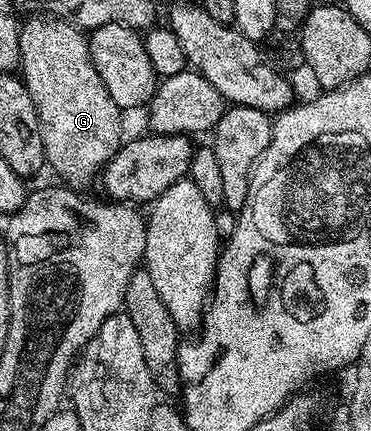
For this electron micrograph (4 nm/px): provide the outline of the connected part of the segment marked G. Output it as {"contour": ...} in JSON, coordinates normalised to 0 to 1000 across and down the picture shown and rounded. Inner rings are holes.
{"contour":[[[159,37],[78,39],[54,58],[49,167],[102,265],[119,367],[127,387],[143,390],[175,429],[226,441],[256,408],[261,415],[278,401],[280,381],[323,346],[329,255],[296,227],[296,209],[275,200],[264,162],[253,162],[237,84]]]}

